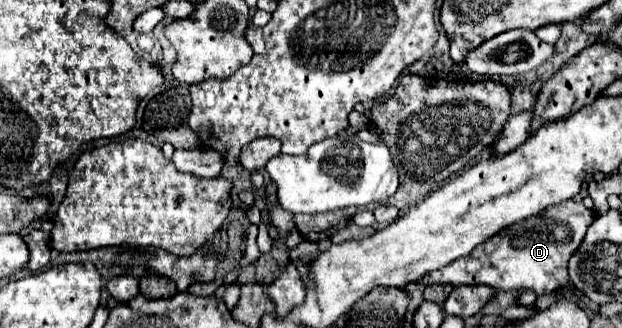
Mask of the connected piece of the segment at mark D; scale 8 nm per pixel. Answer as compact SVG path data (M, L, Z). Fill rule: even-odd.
M567 201L547 211L525 219L523 223L513 223L511 227L499 231L471 251L471 255L463 259L455 259L447 267L439 271L431 271L431 275L423 275L423 279L415 281L421 287L429 285L489 285L493 289L511 291L511 289L533 289L537 295L551 293L569 281L567 261L581 245L587 227L595 219L595 211L587 209L583 203Z

